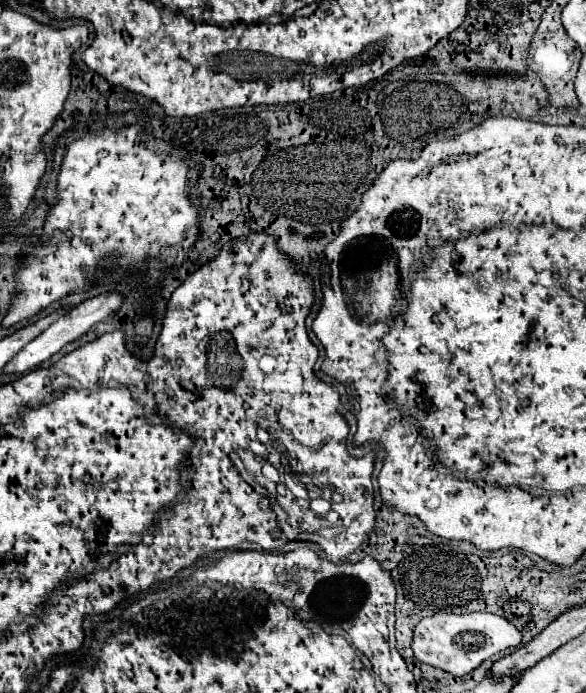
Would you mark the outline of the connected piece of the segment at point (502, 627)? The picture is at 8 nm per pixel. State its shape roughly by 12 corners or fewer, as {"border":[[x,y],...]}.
{"border":[[436,613],[414,629],[418,661],[456,677],[520,645],[492,613]]}

